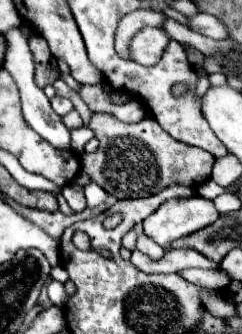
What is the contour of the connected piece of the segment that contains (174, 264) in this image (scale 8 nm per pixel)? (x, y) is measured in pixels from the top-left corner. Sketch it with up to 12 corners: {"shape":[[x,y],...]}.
{"shape":[[170,249],[160,261],[132,251],[130,261],[144,273],[178,273],[218,267],[192,249]]}

